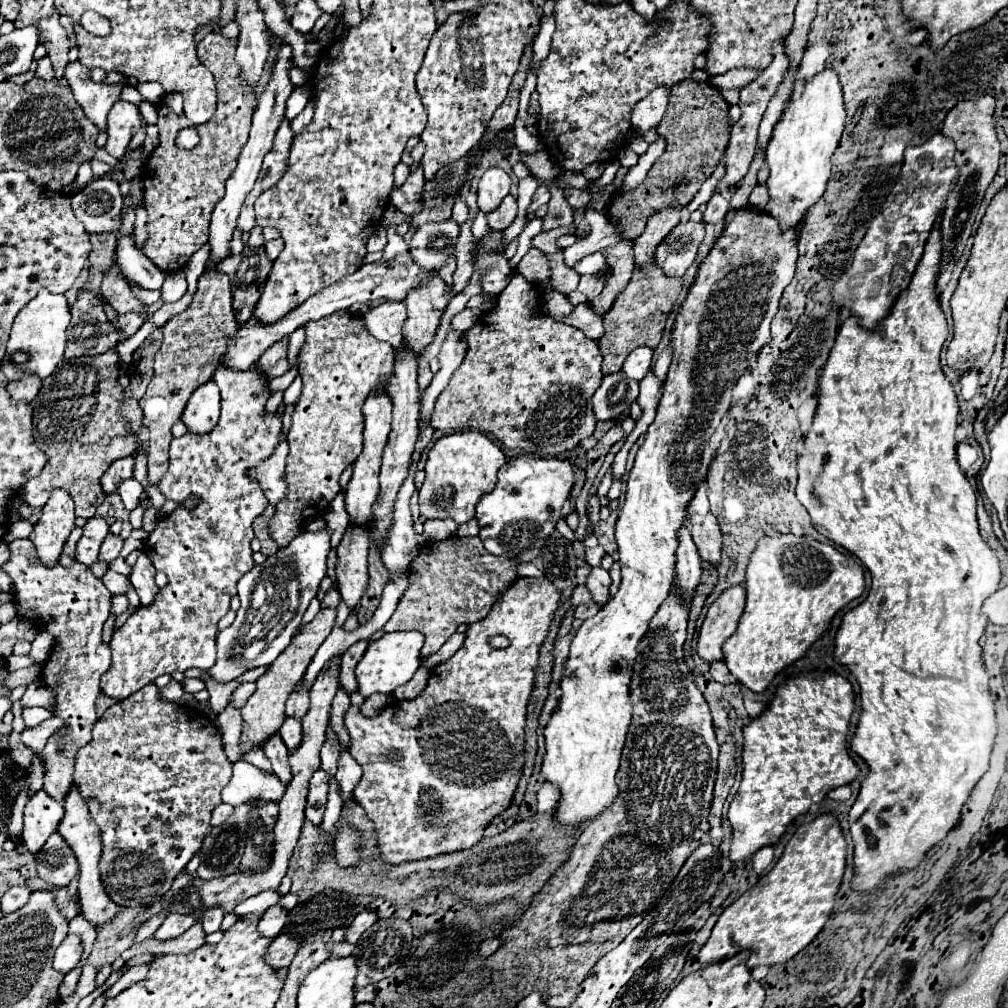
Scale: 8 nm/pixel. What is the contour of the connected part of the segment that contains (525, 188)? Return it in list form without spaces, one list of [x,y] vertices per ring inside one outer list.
[[[529,173],[527,177],[519,179],[519,193],[521,193],[521,199],[519,199],[519,211],[517,211],[517,217],[523,217],[531,205],[531,199],[533,199],[533,193],[537,191],[539,187],[539,181],[533,173]]]

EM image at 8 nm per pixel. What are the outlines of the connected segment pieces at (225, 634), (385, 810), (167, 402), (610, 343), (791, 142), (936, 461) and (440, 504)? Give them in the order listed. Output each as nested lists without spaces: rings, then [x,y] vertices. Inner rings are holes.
[[[327,525],[315,533],[305,531],[239,579],[237,595],[241,599],[241,609],[237,611],[235,621],[217,635],[217,663],[211,667],[211,677],[215,681],[227,683],[253,667],[269,665],[289,645],[309,601],[317,595],[319,583],[325,577],[325,561],[331,549],[329,539],[331,529]],[[253,643],[263,643],[267,647],[261,651],[257,649],[257,653],[251,655],[247,653],[247,647]]]
[[[519,577],[511,583],[511,587],[505,591],[501,603],[497,603],[491,613],[469,625],[467,629],[467,639],[465,643],[461,645],[461,649],[447,661],[435,665],[431,669],[431,677],[427,681],[427,687],[425,691],[411,699],[411,701],[391,701],[377,717],[363,717],[359,713],[359,707],[349,707],[343,721],[345,721],[345,727],[351,735],[351,755],[357,759],[357,763],[363,767],[363,777],[361,781],[357,783],[357,787],[353,789],[355,793],[355,799],[357,803],[365,809],[367,817],[373,821],[375,825],[375,837],[377,837],[377,849],[381,853],[381,859],[385,863],[407,863],[407,861],[419,861],[419,859],[429,859],[429,857],[435,857],[435,855],[443,855],[443,853],[453,853],[453,851],[463,851],[463,849],[469,849],[473,847],[475,843],[479,843],[485,835],[485,829],[489,827],[489,823],[493,821],[493,817],[501,815],[509,805],[511,805],[511,799],[513,799],[513,793],[517,789],[517,783],[519,783],[519,777],[521,777],[521,769],[523,769],[523,747],[525,747],[525,713],[527,713],[527,701],[529,701],[529,695],[531,695],[531,689],[533,689],[533,673],[535,673],[535,667],[537,667],[537,655],[539,655],[539,647],[547,635],[547,629],[551,625],[551,619],[553,619],[553,613],[557,609],[557,601],[559,601],[559,591],[557,587],[545,579],[545,577]],[[493,635],[505,635],[509,639],[509,647],[505,649],[493,649],[489,645],[489,639]],[[385,749],[397,749],[401,751],[403,759],[401,761],[389,761],[385,757]]]
[[[205,271],[199,277],[197,291],[189,307],[183,313],[171,317],[161,327],[163,343],[155,355],[155,373],[151,383],[147,385],[145,395],[139,399],[139,407],[143,409],[143,425],[149,429],[147,479],[153,487],[157,487],[167,473],[169,443],[173,439],[171,427],[181,419],[181,413],[191,393],[213,377],[223,357],[223,351],[227,351],[229,339],[239,331],[239,323],[235,321],[235,311],[231,303],[233,299],[229,275],[221,271]]]
[[[675,207],[671,211],[659,211],[659,215],[651,215],[643,235],[639,239],[635,239],[635,243],[633,243],[633,253],[635,253],[633,277],[627,283],[627,287],[617,295],[609,313],[603,315],[605,333],[597,341],[599,349],[603,353],[603,365],[601,365],[603,375],[621,371],[625,357],[635,347],[647,345],[647,347],[655,349],[663,337],[667,319],[669,319],[669,315],[679,299],[679,293],[683,289],[683,279],[663,275],[663,269],[657,265],[653,255],[655,255],[655,249],[659,247],[659,243],[667,237],[667,233],[679,223],[679,215],[681,215],[681,207]]]
[[[833,69],[817,73],[809,83],[805,83],[801,97],[785,103],[785,111],[773,129],[773,137],[765,151],[765,163],[769,165],[769,203],[765,211],[779,221],[783,231],[797,227],[807,211],[821,199],[831,177],[831,155],[839,145],[843,127],[843,95]]]
[[[939,215],[935,227],[931,229],[931,235],[925,243],[925,251],[921,261],[915,267],[915,273],[911,277],[909,287],[899,295],[885,319],[881,319],[873,329],[859,327],[859,317],[847,317],[837,333],[835,345],[829,353],[829,359],[821,371],[819,377],[819,405],[815,411],[813,425],[809,433],[805,435],[805,451],[797,457],[797,499],[801,505],[809,511],[813,527],[825,535],[827,539],[835,541],[837,545],[845,547],[853,555],[857,555],[863,565],[871,573],[871,591],[863,603],[859,603],[855,609],[847,611],[841,619],[839,631],[837,631],[837,643],[835,643],[835,661],[845,665],[857,679],[861,687],[861,719],[855,731],[855,737],[851,741],[851,749],[863,757],[869,765],[869,777],[861,783],[861,791],[857,795],[857,801],[853,803],[849,811],[849,823],[851,823],[851,839],[855,845],[855,879],[853,889],[869,891],[877,887],[885,877],[913,869],[921,863],[925,853],[941,841],[949,829],[955,827],[959,821],[959,811],[963,803],[967,801],[971,789],[981,779],[981,775],[989,767],[989,753],[993,747],[993,739],[997,735],[995,725],[995,711],[993,701],[989,695],[989,677],[981,659],[981,635],[987,625],[987,617],[981,611],[983,601],[993,595],[999,589],[1001,569],[995,553],[987,547],[987,543],[979,535],[977,517],[975,517],[975,493],[971,489],[969,479],[961,471],[955,455],[955,431],[957,431],[957,395],[947,379],[947,375],[941,369],[939,355],[947,337],[947,321],[941,311],[939,295],[937,295],[937,273],[941,263],[941,219]]]
[[[459,431],[443,435],[433,443],[427,455],[427,477],[419,489],[421,515],[427,519],[453,519],[455,523],[467,523],[475,517],[479,497],[495,487],[497,471],[505,461],[503,451],[485,433]]]

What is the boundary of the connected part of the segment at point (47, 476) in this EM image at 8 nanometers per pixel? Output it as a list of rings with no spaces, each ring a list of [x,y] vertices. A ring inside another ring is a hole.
[[[109,349],[101,355],[61,359],[59,367],[43,381],[33,401],[33,437],[45,439],[43,453],[47,455],[47,465],[37,477],[19,487],[19,497],[31,509],[43,507],[55,487],[65,489],[73,497],[77,517],[93,517],[95,509],[103,503],[101,475],[113,461],[137,451],[137,433],[129,429],[119,413],[123,387],[117,379],[119,355],[117,349]]]

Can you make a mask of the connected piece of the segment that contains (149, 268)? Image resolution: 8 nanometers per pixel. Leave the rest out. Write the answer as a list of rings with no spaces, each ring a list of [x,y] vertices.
[[[119,237],[115,257],[115,263],[119,263],[121,273],[129,281],[141,285],[143,289],[161,289],[165,273],[135,247],[133,237]]]

